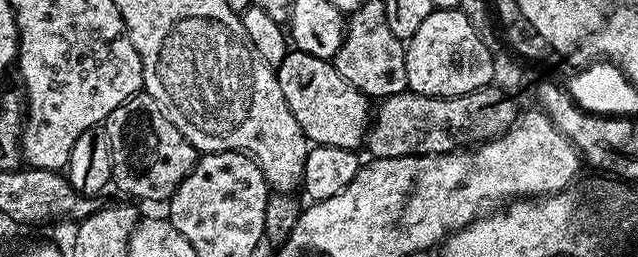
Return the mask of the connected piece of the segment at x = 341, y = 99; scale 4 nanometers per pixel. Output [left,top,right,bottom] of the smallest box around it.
[277,49,373,151]

